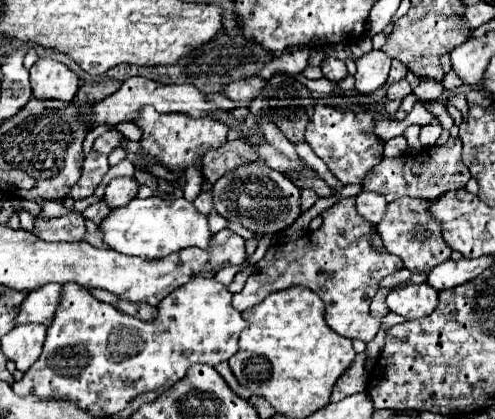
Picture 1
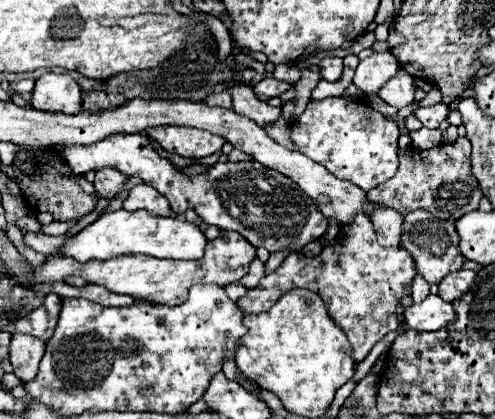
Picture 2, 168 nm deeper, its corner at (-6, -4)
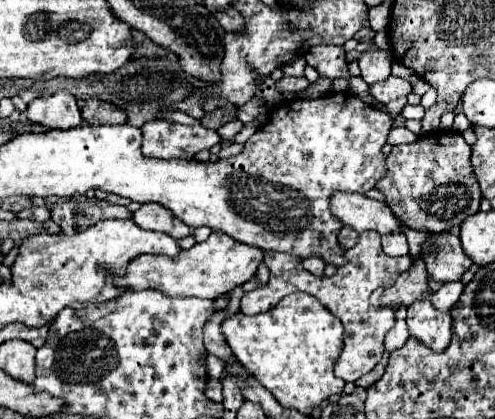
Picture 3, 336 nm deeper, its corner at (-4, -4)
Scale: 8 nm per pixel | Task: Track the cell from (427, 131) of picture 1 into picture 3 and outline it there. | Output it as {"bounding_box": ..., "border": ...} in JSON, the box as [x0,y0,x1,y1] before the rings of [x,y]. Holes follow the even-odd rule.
{"bounding_box":[388,127,420,145],"border":[[[392,127],[390,135],[388,135],[388,143],[392,143],[392,145],[414,143],[414,141],[418,141],[418,139],[420,139],[420,135],[412,133],[412,131],[410,131],[410,129],[406,129],[406,127]]]}

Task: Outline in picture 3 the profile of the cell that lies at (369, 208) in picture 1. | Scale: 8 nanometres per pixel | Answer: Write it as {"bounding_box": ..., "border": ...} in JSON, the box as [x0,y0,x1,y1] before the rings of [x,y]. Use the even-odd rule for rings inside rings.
{"bounding_box":[380,233,408,257],"border":[[[388,233],[388,235],[380,235],[382,239],[382,249],[384,253],[398,257],[398,255],[406,255],[408,253],[408,243],[406,243],[406,235],[404,233]]]}

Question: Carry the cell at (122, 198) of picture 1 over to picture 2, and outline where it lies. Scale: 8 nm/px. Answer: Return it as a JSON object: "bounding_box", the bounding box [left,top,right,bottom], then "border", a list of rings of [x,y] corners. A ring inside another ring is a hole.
{"bounding_box":[124,185,172,217],"border":[[[138,185],[130,191],[128,199],[124,201],[124,209],[126,211],[138,211],[144,209],[156,217],[170,217],[172,209],[166,201],[166,197],[162,197],[156,189],[152,189],[150,185]]]}

